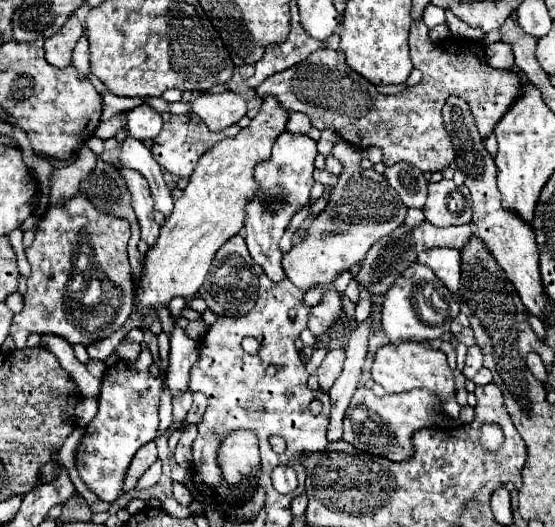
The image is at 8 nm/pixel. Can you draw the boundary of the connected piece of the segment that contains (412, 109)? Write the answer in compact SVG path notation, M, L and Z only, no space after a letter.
M421 19L413 21L411 25L411 35L409 35L409 49L411 49L411 61L413 67L419 69L423 73L423 79L413 85L407 87L403 93L397 95L383 95L375 89L373 83L369 83L365 77L361 77L359 73L355 73L347 61L345 61L345 53L343 51L331 51L331 49L317 49L307 61L289 67L283 73L273 75L271 79L265 81L265 87L257 89L257 97L265 99L267 95L275 97L281 107L285 111L301 111L305 115L309 115L313 127L317 129L333 129L337 131L345 141L349 141L351 145L357 147L371 147L377 145L383 149L383 163L385 165L395 165L399 161L407 161L411 165L415 165L421 171L439 171L443 167L447 167L449 163L455 159L455 149L451 143L449 133L443 127L443 119L441 111L443 103L449 95L459 95L463 97L477 121L479 133L483 137L487 137L495 123L503 117L503 111L507 111L507 107L515 101L515 95L519 95L519 79L515 79L515 75L511 75L511 71L505 69L493 69L485 63L485 55L483 55L483 47L475 41L463 41L463 39L447 39L443 43L433 45L429 41L425 23Z

